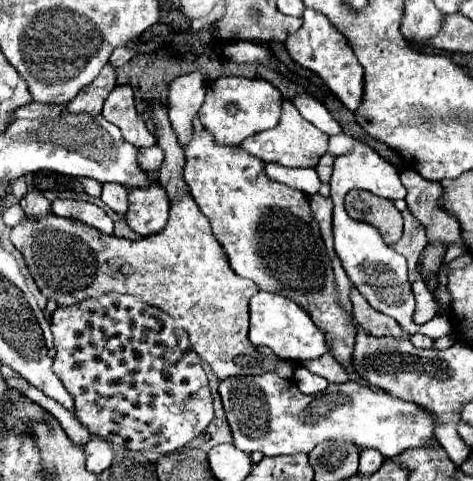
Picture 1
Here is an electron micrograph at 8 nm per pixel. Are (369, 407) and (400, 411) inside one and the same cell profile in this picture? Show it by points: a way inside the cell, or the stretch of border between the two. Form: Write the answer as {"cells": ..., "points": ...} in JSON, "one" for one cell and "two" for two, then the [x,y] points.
{"cells":"one","points":[[385,411]]}

